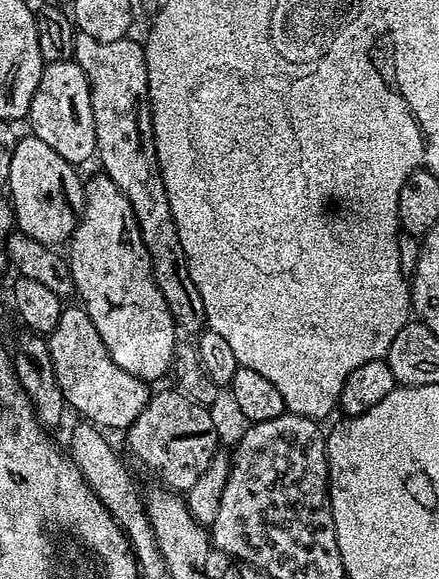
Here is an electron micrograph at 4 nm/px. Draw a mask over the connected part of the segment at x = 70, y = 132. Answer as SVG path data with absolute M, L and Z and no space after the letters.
M49 62L44 65L37 92L33 92L33 104L29 115L30 133L45 140L57 156L67 162L80 164L96 157L95 125L91 107L91 89L85 72L74 62Z

